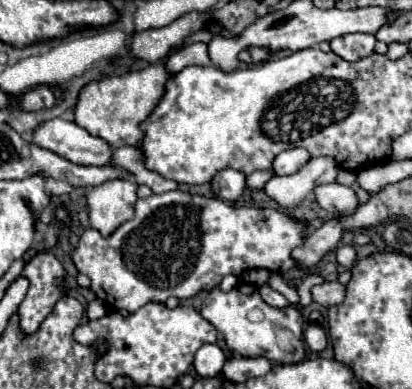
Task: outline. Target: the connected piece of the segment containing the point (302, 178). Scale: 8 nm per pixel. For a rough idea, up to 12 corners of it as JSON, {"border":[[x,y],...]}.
{"border":[[311,158],[297,174],[273,176],[265,192],[285,208],[337,180],[333,158]]}

